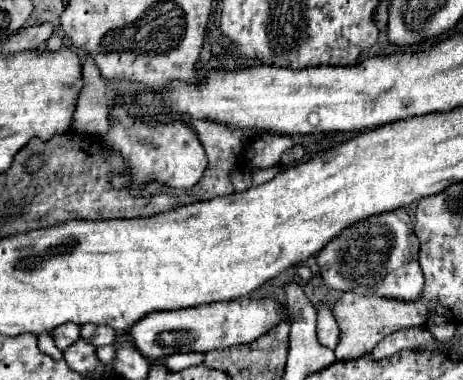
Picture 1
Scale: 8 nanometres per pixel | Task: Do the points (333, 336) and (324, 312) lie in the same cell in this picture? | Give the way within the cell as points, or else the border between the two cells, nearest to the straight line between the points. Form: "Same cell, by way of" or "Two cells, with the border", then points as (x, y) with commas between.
Same cell, by way of (331, 324)

